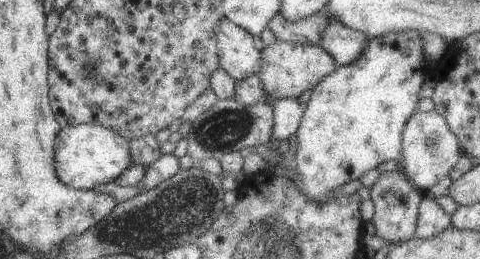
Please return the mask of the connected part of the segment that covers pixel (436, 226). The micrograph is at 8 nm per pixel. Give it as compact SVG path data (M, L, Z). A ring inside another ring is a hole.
M425 194L418 208L418 223L414 237L431 239L439 235L441 231L445 231L451 226L451 223L451 216L435 203L434 196Z

